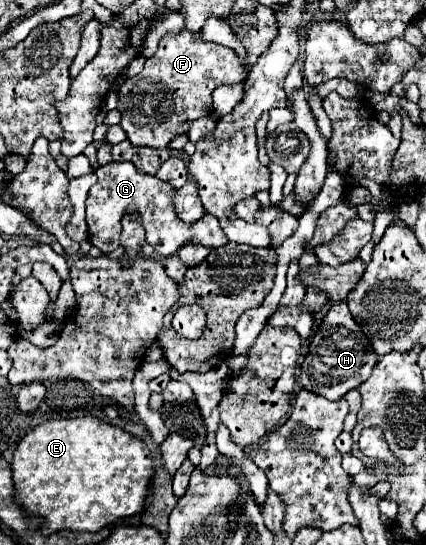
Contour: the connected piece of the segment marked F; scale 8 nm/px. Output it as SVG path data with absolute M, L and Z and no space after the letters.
M186 29L180 35L166 35L158 45L156 55L146 61L142 73L126 79L118 87L118 111L122 113L120 125L124 127L132 145L168 147L170 141L178 135L184 135L196 119L212 113L212 91L218 85L240 83L244 81L244 77L246 71L242 69L240 59L232 49L212 41L204 41L202 33L190 33Z

